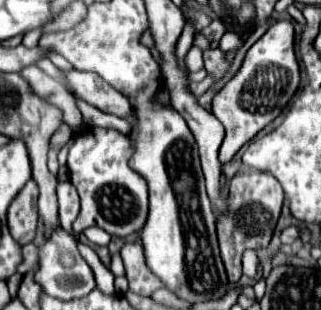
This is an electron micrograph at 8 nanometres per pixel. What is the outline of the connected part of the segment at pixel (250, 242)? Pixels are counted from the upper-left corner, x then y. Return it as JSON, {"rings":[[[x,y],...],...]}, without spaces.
{"rings":[[[240,171],[230,181],[230,209],[228,209],[228,215],[218,217],[218,223],[216,223],[222,261],[226,265],[230,283],[238,283],[242,279],[242,253],[246,249],[268,247],[280,209],[282,209],[282,201],[284,201],[282,187],[272,173]]]}

